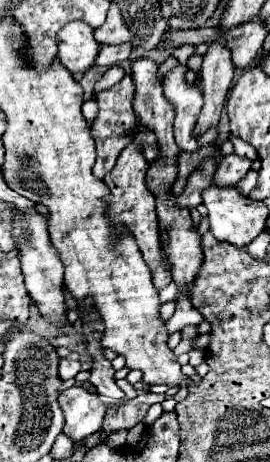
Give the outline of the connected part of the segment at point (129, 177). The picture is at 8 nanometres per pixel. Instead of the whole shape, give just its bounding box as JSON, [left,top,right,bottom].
[104,143,172,289]

